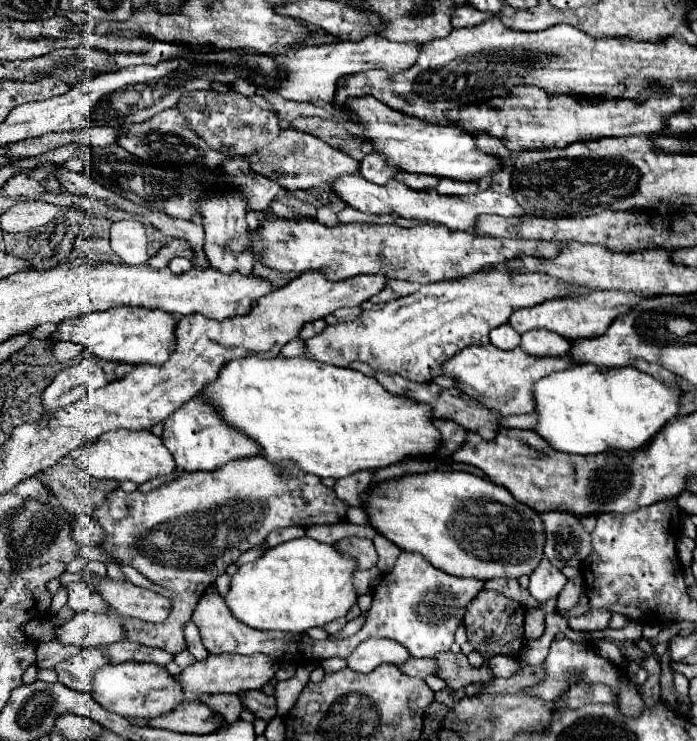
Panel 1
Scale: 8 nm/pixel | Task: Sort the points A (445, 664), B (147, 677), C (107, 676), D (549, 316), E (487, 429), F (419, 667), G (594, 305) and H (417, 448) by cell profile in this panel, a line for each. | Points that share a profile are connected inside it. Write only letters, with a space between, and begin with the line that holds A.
A
B C
D G
E
F
H

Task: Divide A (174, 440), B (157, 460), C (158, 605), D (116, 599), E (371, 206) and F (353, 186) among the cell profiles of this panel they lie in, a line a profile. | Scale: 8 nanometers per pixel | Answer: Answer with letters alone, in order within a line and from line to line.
A
B
C D
E F

